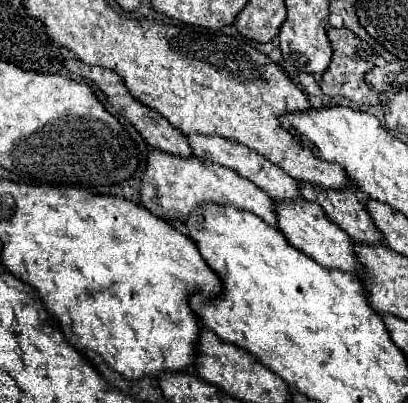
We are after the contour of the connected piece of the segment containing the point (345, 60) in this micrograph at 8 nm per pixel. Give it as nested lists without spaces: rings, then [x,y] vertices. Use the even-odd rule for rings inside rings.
[[[328,28],[328,40],[332,42],[332,60],[330,66],[326,68],[326,72],[322,74],[320,80],[320,88],[324,94],[328,96],[344,96],[356,104],[378,104],[378,96],[368,88],[368,84],[364,82],[364,74],[366,70],[370,70],[374,66],[374,50],[370,44],[366,44],[364,40],[360,40],[354,32],[350,32],[348,28]]]

